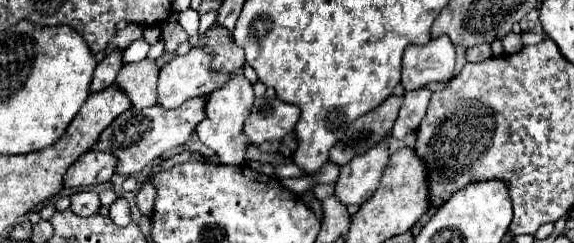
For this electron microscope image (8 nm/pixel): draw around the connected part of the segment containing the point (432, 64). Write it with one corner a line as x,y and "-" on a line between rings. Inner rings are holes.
447,36
431,38
423,46
407,46
403,54
401,84
405,90
417,90
431,82
449,82
453,78
455,46

